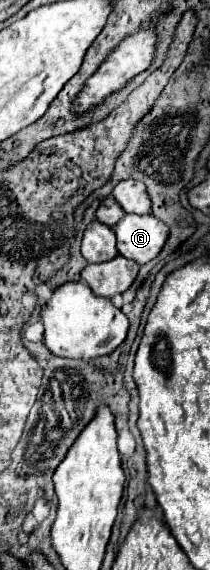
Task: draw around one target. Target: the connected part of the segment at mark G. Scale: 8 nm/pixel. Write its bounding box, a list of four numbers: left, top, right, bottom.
[114,215,168,265]

